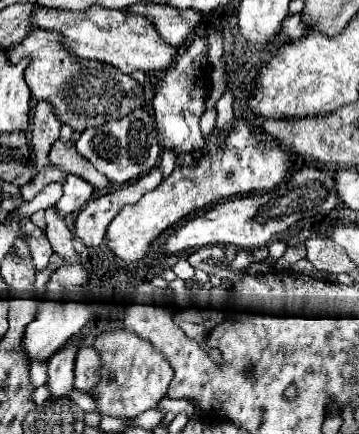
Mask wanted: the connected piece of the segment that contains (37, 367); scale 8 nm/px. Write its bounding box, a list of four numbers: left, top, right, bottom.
[30,362,46,388]

